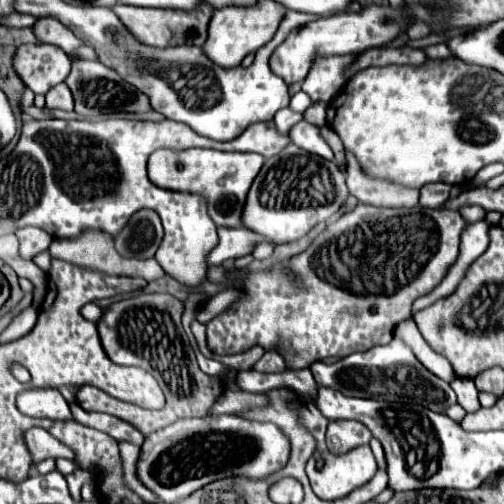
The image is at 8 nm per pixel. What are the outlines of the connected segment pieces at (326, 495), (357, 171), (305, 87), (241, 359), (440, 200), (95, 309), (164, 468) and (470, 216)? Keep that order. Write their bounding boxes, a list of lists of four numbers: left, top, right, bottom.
[[306,441,378,501],[348,155,418,207],[302,55,356,101],[234,347,264,371],[420,183,450,207],[80,303,102,323],[138,415,290,503],[460,205,486,223]]

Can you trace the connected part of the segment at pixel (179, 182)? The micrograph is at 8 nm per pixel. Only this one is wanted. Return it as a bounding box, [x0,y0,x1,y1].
[148,149,264,227]

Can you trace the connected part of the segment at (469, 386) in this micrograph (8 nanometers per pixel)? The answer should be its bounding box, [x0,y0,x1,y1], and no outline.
[450,377,480,411]

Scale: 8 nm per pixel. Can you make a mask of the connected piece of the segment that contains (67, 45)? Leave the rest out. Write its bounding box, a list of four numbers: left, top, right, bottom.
[34,17,82,55]

